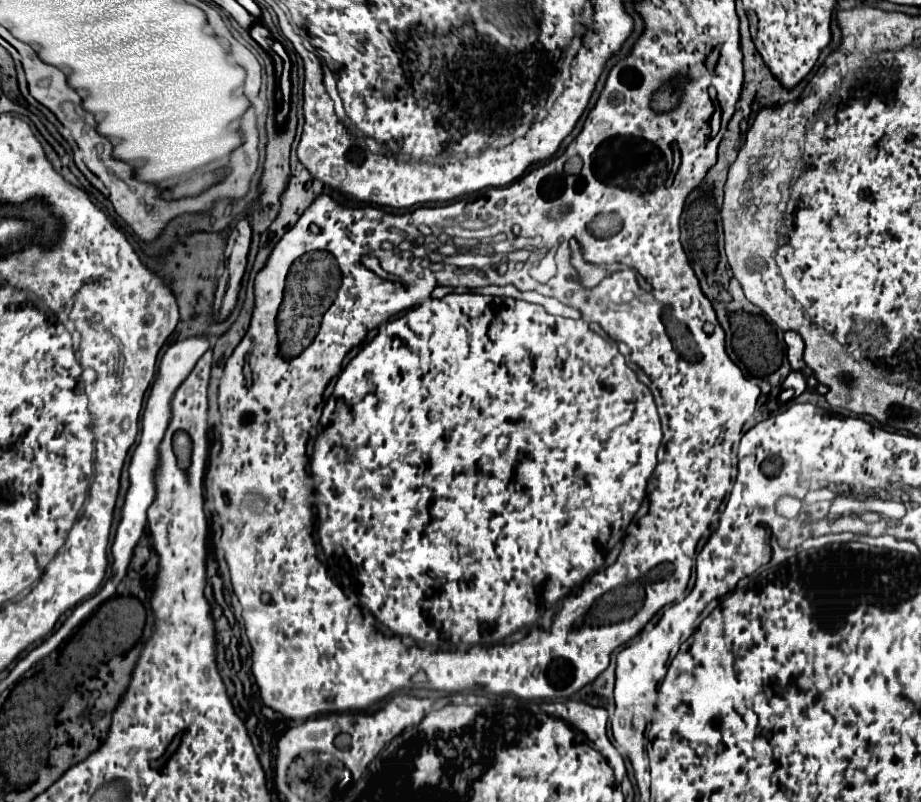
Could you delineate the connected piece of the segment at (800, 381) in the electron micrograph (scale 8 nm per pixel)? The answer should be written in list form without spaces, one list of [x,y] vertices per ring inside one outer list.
[[[792,371],[786,377],[786,381],[784,381],[784,389],[790,389],[790,387],[796,391],[796,395],[804,393],[804,389],[806,389],[806,377],[800,371]]]

